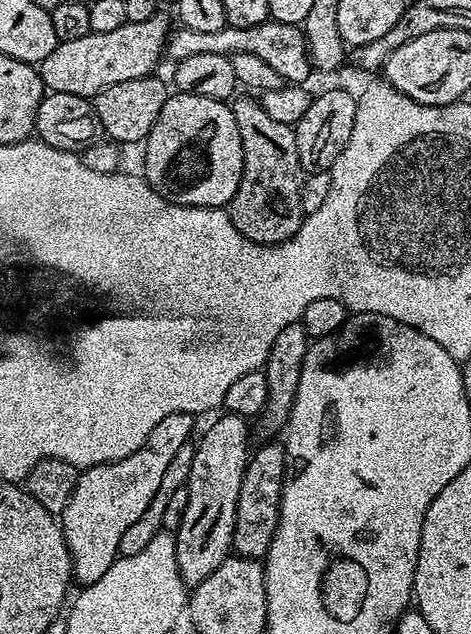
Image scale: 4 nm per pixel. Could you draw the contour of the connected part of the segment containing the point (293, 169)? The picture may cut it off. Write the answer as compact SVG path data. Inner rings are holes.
M241 95L232 101L231 107L235 126L239 126L239 142L243 142L243 174L239 190L229 199L227 211L243 238L256 244L282 244L299 230L307 215L303 210L303 182L307 173L299 162L294 129L270 118L260 99Z

